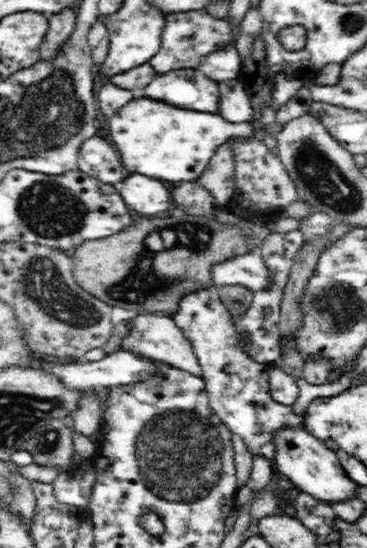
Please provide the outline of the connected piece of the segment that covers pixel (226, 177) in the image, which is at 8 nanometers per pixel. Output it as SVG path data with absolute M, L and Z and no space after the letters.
M225 143L216 149L199 182L215 194L220 206L229 205L234 195L233 144Z

